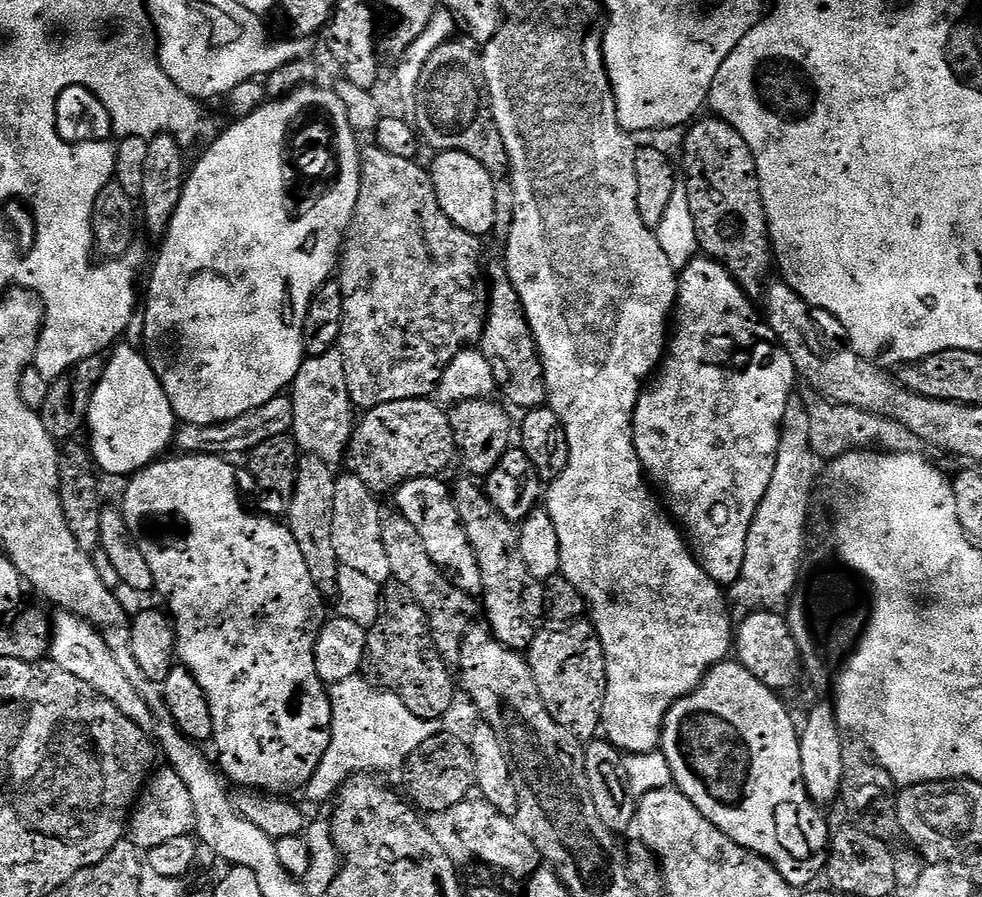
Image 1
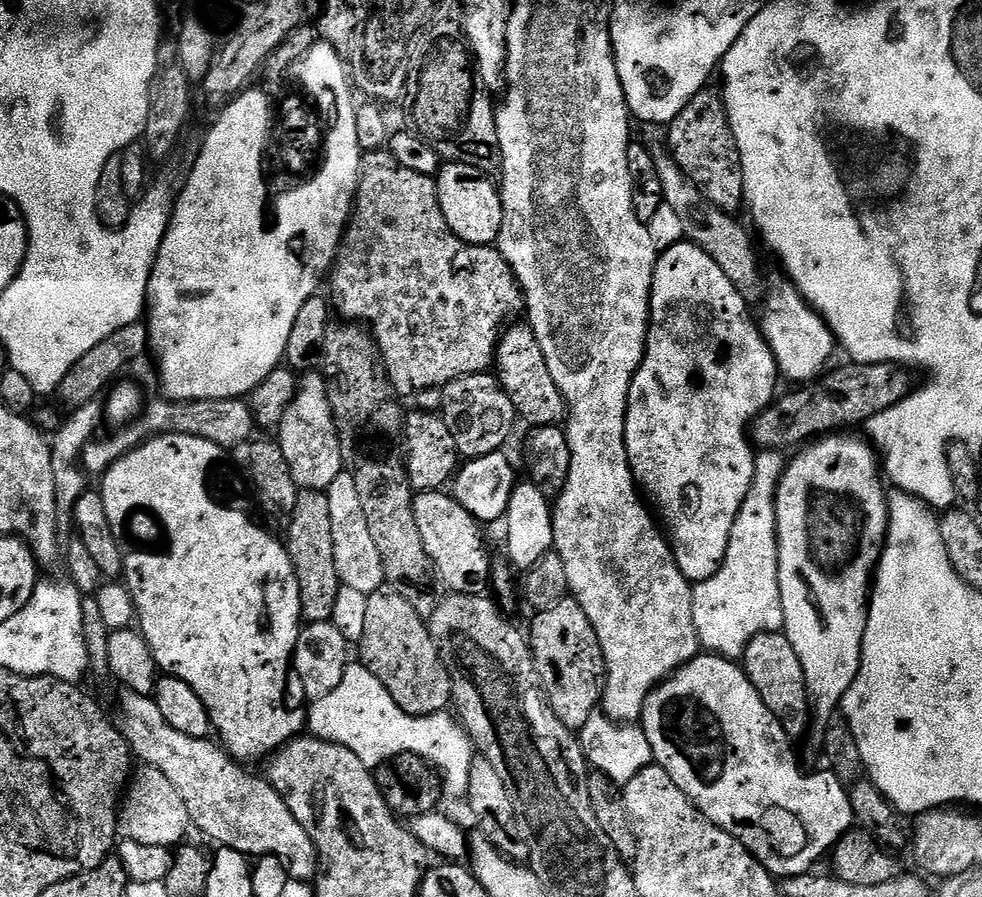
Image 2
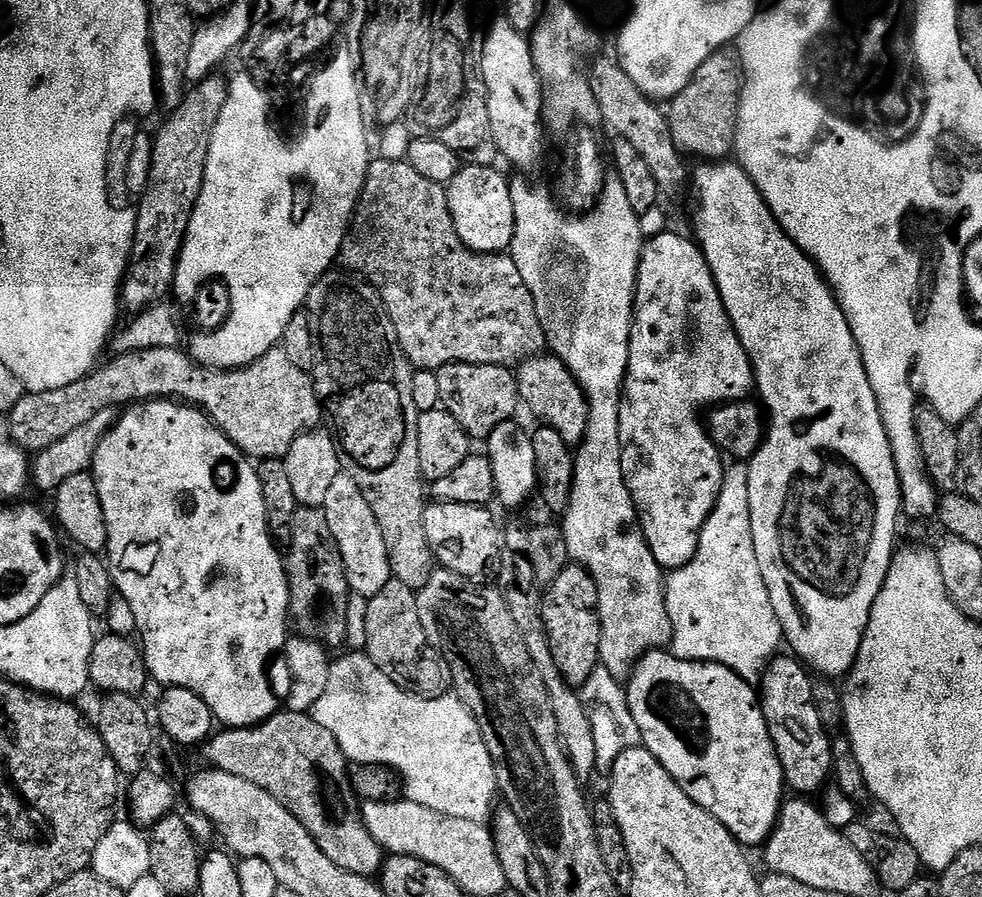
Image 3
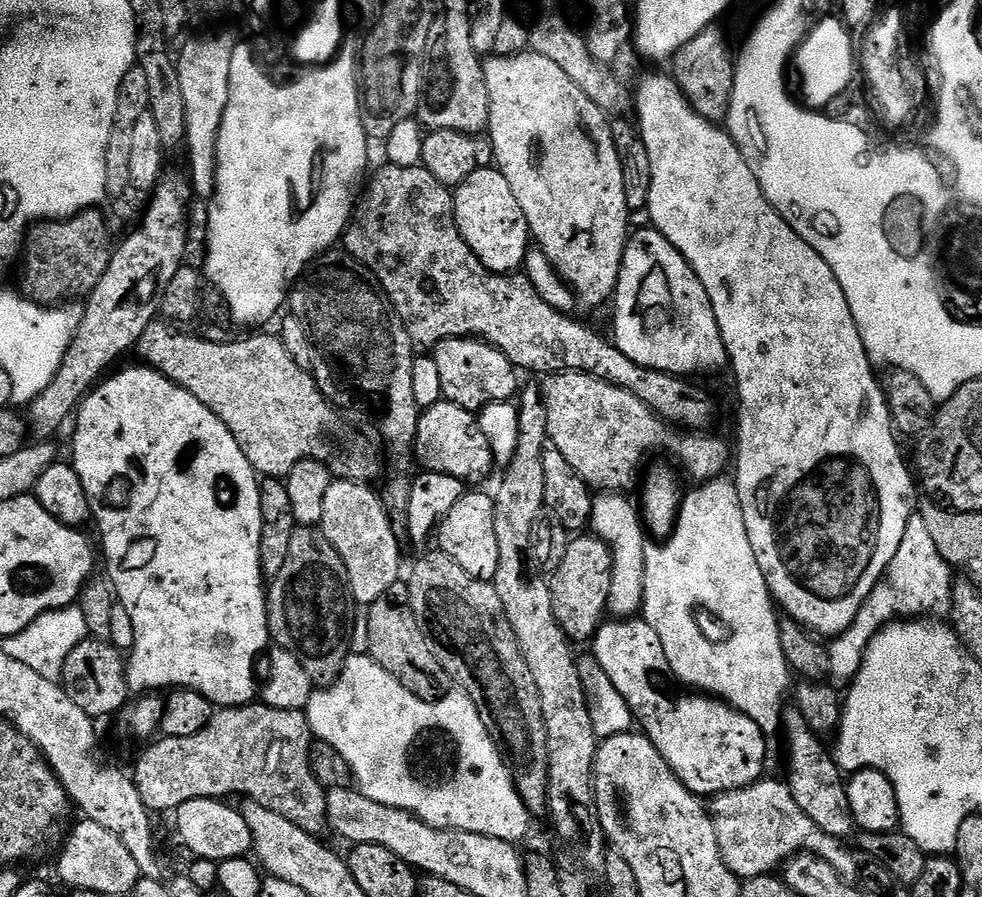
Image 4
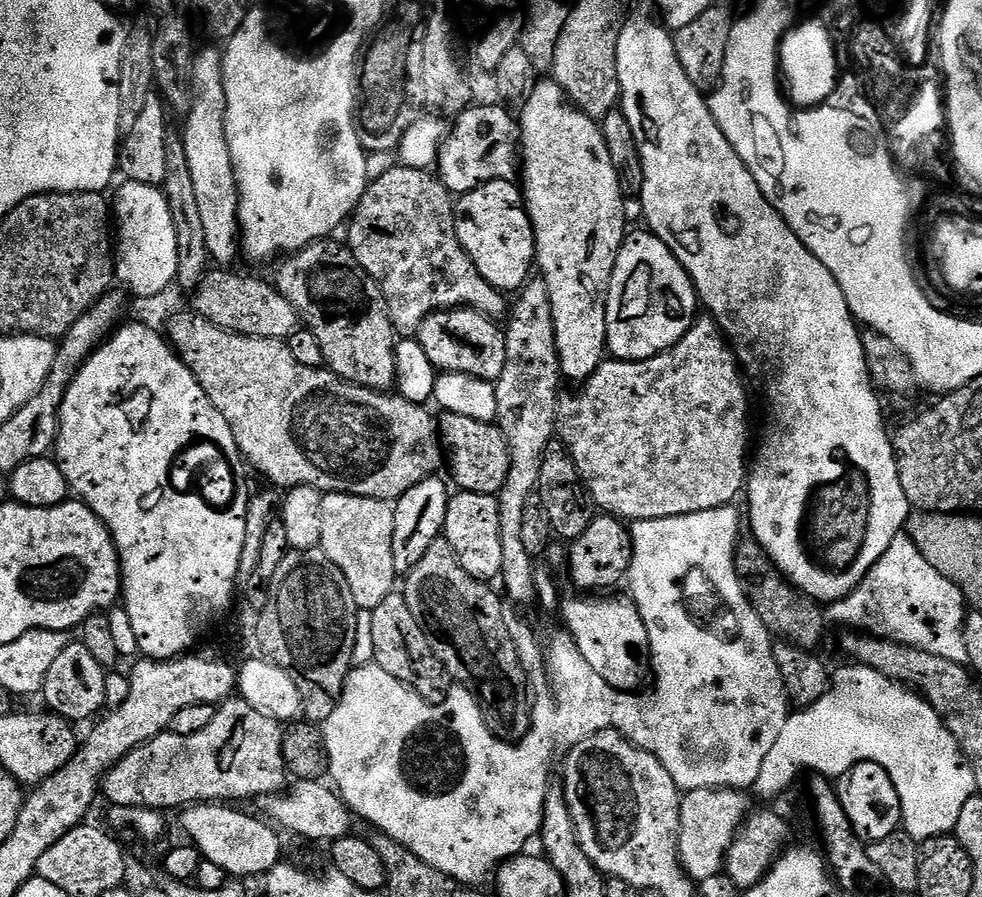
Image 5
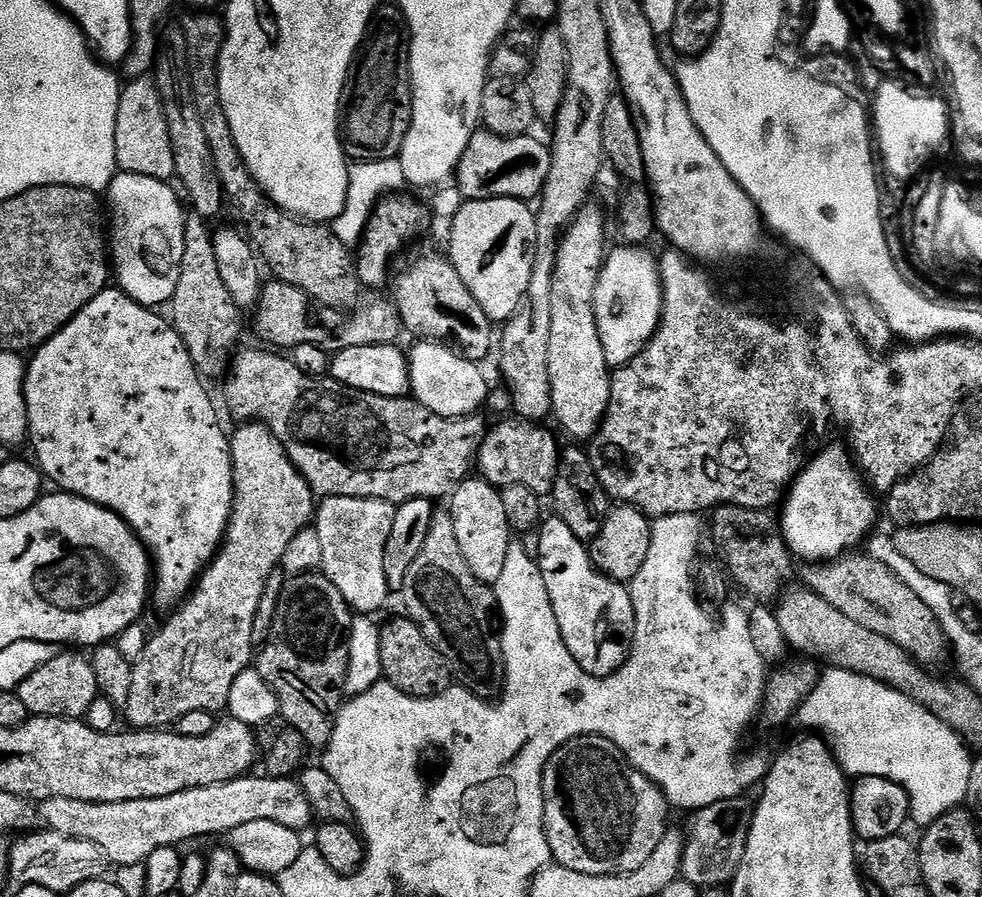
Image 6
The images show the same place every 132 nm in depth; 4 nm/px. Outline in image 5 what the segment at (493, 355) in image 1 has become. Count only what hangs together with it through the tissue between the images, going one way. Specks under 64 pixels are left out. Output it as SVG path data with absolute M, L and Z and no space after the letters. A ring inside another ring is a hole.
M697 319L689 332L670 350L658 354L649 360L605 359L594 370L594 374L583 381L577 396L561 395L556 406L556 432L561 444L572 455L574 466L584 481L592 503L601 513L617 517L625 522L638 520L657 520L674 518L682 514L698 514L702 510L726 508L733 503L736 495L746 488L746 477L750 471L750 448L748 452L748 388L744 385L745 377L725 335L720 331L715 320Z

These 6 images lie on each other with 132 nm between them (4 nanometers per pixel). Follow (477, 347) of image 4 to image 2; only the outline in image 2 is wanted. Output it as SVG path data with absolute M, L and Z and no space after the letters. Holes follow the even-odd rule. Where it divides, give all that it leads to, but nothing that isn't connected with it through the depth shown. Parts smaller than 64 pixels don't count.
M488 372L470 374L445 384L438 412L454 438L457 452L465 461L501 451L505 447L503 444L512 436L512 427L518 424L514 402L510 402L506 390L495 375Z

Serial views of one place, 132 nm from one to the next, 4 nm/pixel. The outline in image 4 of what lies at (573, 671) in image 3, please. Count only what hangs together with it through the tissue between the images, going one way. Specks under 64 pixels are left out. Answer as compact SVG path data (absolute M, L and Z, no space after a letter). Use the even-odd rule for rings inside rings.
M580 534L569 539L566 555L550 573L554 614L558 618L558 626L562 626L569 641L591 641L600 625L605 623L613 566L611 546L594 534Z

